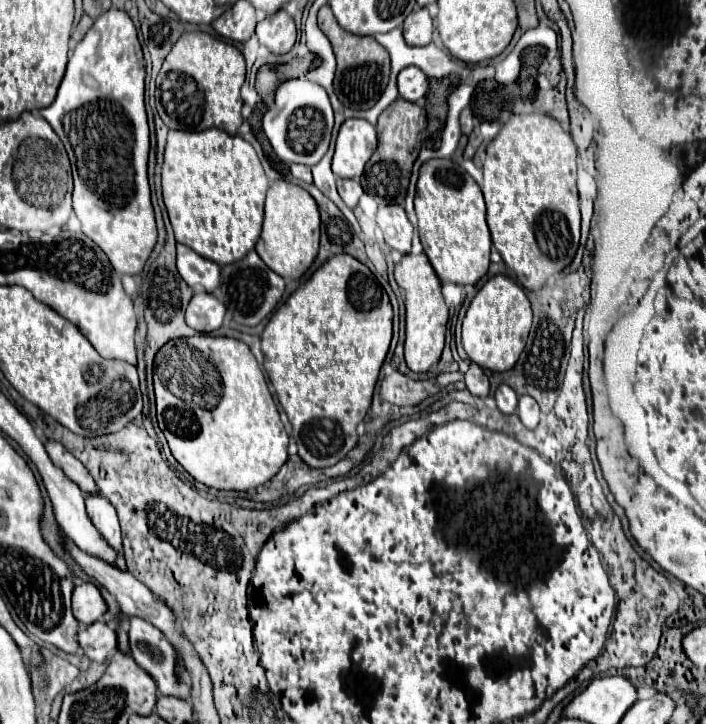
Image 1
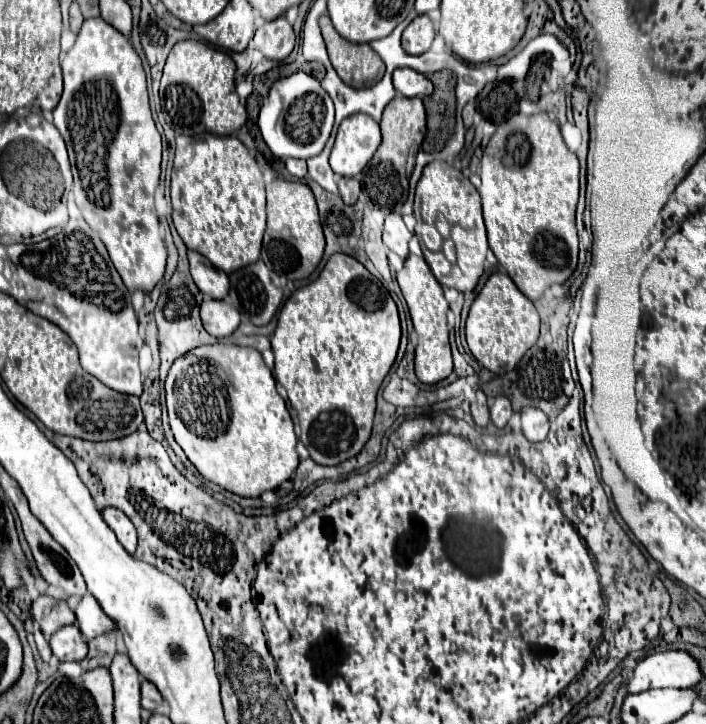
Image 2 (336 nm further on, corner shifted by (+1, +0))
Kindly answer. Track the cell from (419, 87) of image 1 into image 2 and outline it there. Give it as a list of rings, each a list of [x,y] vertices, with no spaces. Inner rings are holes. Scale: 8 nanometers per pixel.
[[[410,68],[394,70],[394,88],[400,96],[428,96],[432,94],[432,82]]]

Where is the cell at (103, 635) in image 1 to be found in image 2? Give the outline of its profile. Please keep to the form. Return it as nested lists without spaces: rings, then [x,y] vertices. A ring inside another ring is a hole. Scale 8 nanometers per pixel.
[[[62,626],[56,630],[56,634],[48,640],[52,654],[60,662],[70,662],[70,660],[82,660],[88,654],[88,646],[78,630],[78,626]]]

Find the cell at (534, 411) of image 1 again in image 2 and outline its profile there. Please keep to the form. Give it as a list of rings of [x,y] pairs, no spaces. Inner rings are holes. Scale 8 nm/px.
[[[528,406],[520,412],[520,416],[522,416],[522,432],[530,442],[542,442],[548,436],[550,424],[548,416],[542,410]]]

